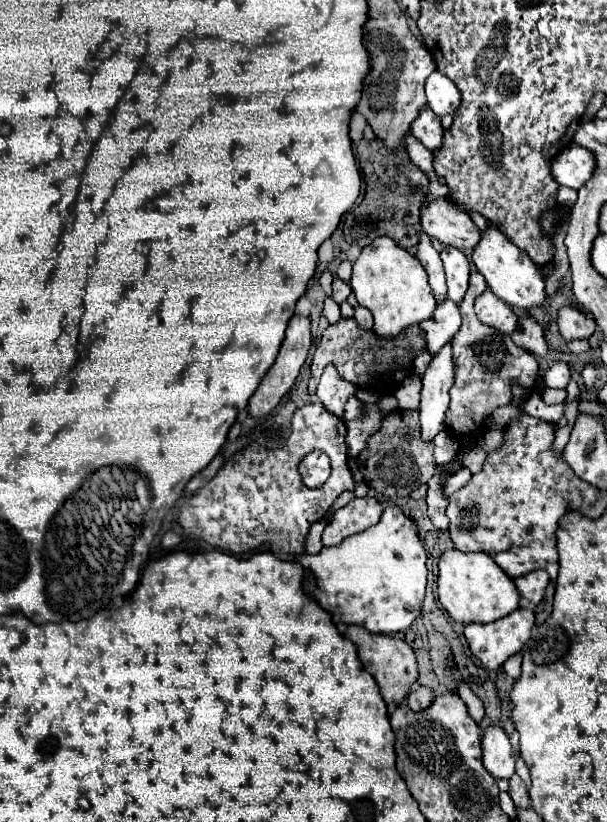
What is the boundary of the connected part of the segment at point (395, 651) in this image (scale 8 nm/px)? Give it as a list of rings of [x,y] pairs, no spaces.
[[[347,626],[345,636],[357,646],[359,660],[361,660],[363,668],[369,674],[373,674],[375,682],[379,684],[383,700],[387,704],[391,704],[391,702],[399,704],[407,696],[407,692],[411,690],[413,682],[417,680],[417,660],[415,660],[415,654],[413,654],[411,646],[405,644],[401,638],[395,638],[395,636],[369,634],[369,630],[365,630],[361,626]]]

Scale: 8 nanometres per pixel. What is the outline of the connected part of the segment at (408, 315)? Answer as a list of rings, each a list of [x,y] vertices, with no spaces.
[[[387,236],[375,238],[361,250],[359,258],[353,262],[351,288],[357,296],[357,302],[373,314],[373,332],[379,338],[395,338],[401,334],[401,330],[423,322],[435,310],[435,298],[421,262]]]

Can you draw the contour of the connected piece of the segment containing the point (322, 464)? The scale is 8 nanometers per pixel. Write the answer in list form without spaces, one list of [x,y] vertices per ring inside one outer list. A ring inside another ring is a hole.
[[[311,452],[303,458],[303,462],[299,464],[299,472],[303,476],[305,486],[309,488],[317,488],[321,486],[329,474],[331,474],[331,466],[329,466],[329,458],[323,452]]]

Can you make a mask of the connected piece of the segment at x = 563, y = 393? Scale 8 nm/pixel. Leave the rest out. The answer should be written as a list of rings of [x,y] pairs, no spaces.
[[[545,388],[543,390],[543,402],[545,404],[559,404],[559,402],[565,402],[565,398],[567,398],[567,390],[557,390],[557,388]]]

